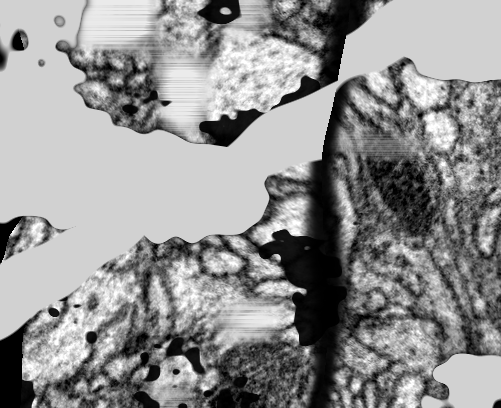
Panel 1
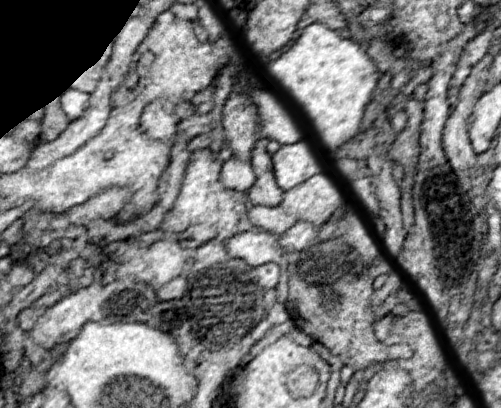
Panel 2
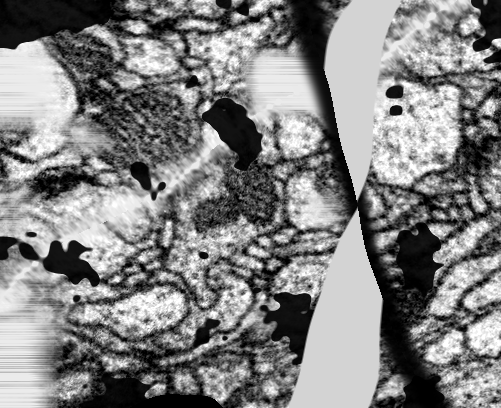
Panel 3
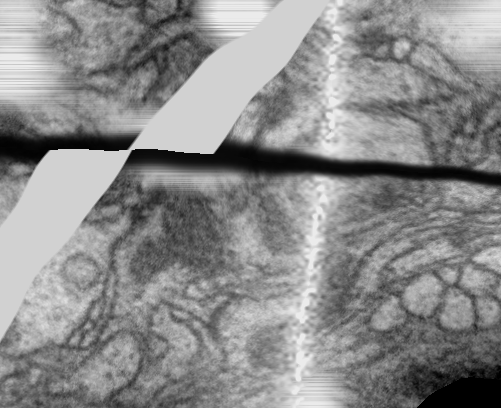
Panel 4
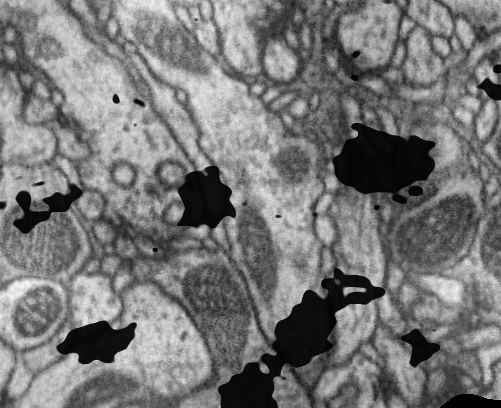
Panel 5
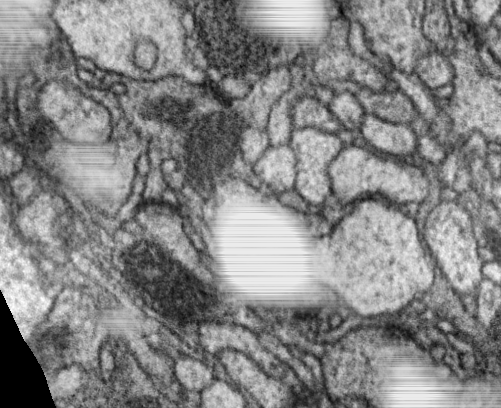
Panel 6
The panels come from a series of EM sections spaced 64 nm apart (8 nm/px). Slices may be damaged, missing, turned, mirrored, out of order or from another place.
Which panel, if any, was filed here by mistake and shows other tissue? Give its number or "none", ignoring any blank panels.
5

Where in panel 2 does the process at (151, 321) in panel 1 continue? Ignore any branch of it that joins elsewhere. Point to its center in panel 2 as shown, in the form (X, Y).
(170, 184)

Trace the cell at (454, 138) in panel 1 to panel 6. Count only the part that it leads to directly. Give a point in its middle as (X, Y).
(191, 374)

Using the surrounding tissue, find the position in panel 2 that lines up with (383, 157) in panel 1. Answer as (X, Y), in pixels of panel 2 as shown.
(440, 187)

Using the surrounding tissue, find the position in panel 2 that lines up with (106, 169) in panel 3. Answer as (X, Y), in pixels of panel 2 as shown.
(238, 351)

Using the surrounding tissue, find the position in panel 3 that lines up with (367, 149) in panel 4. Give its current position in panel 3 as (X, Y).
(416, 118)

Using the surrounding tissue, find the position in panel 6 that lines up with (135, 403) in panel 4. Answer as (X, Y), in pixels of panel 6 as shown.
(48, 152)

